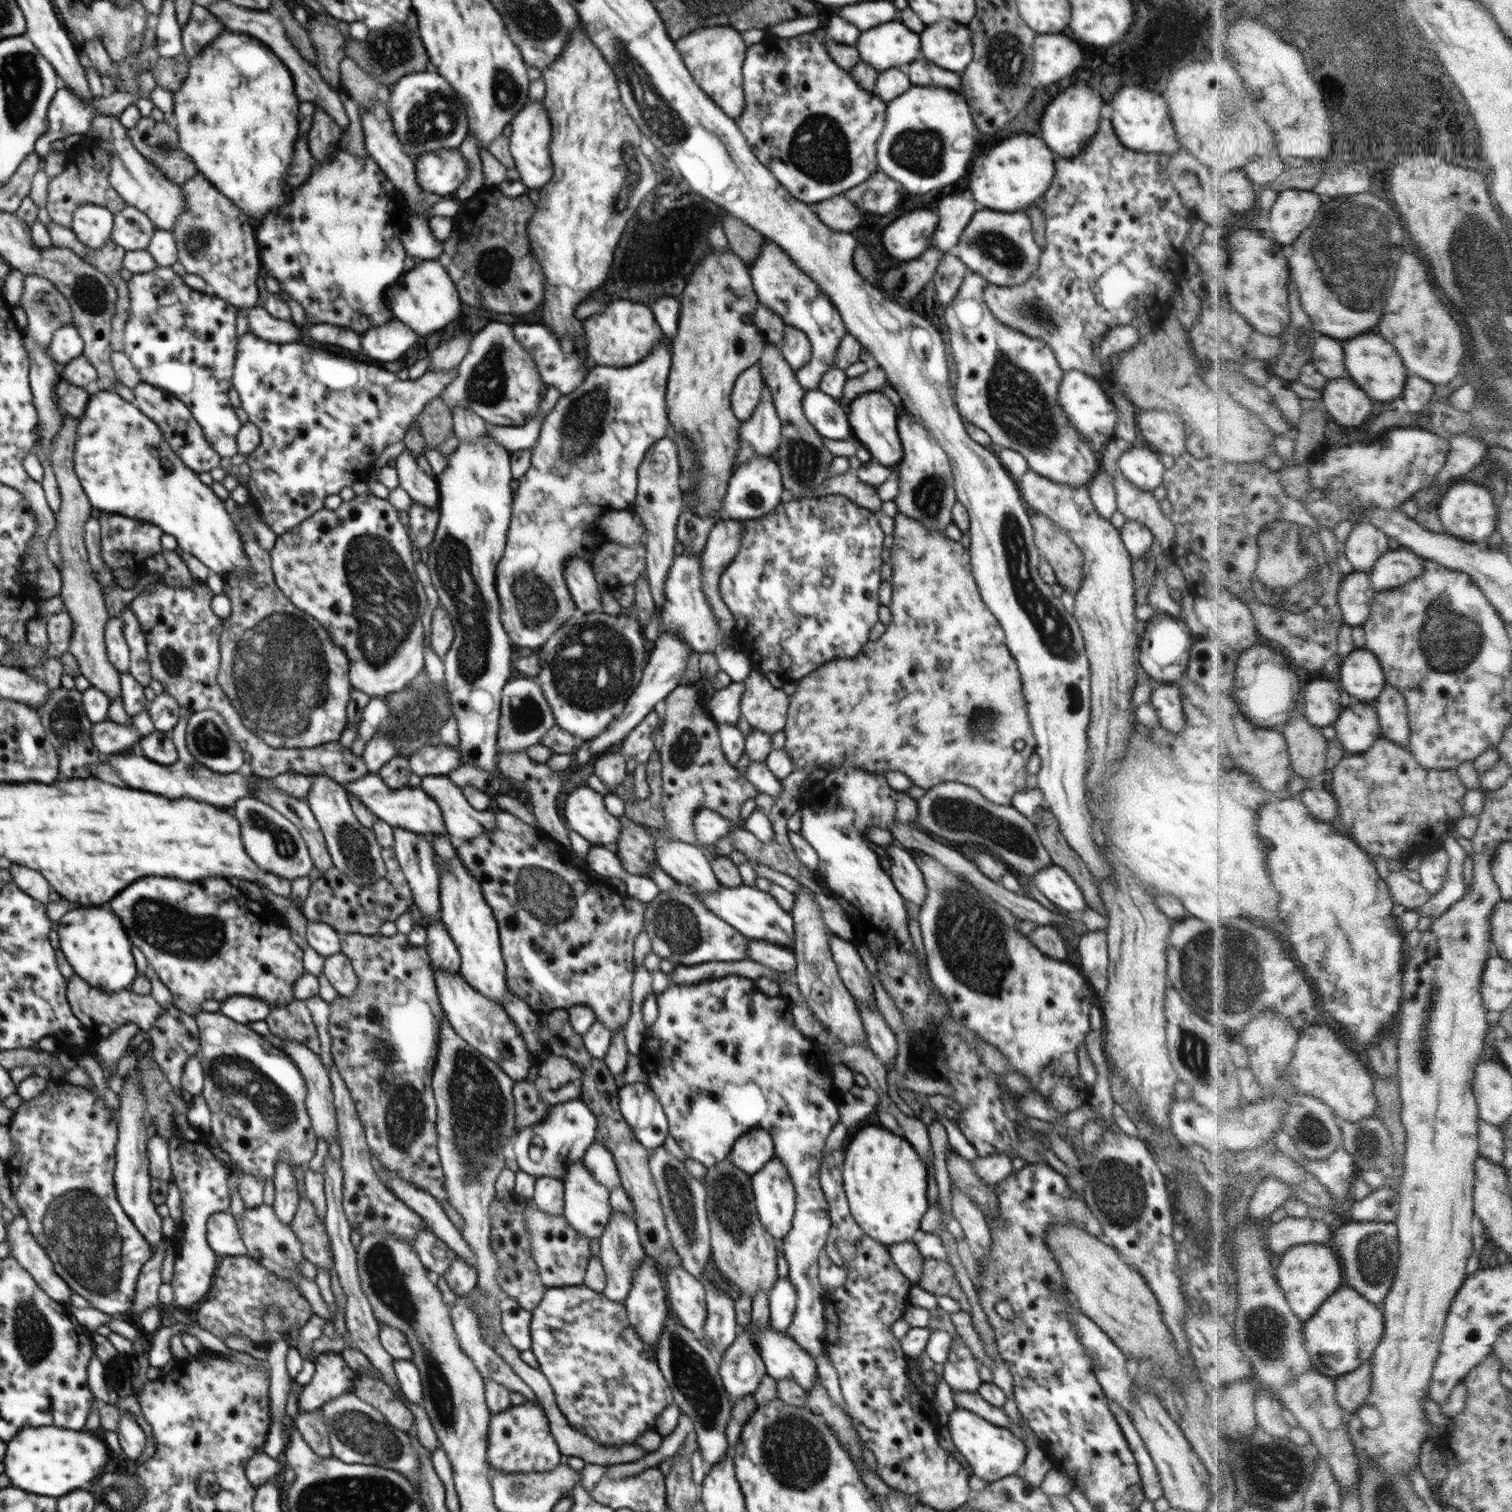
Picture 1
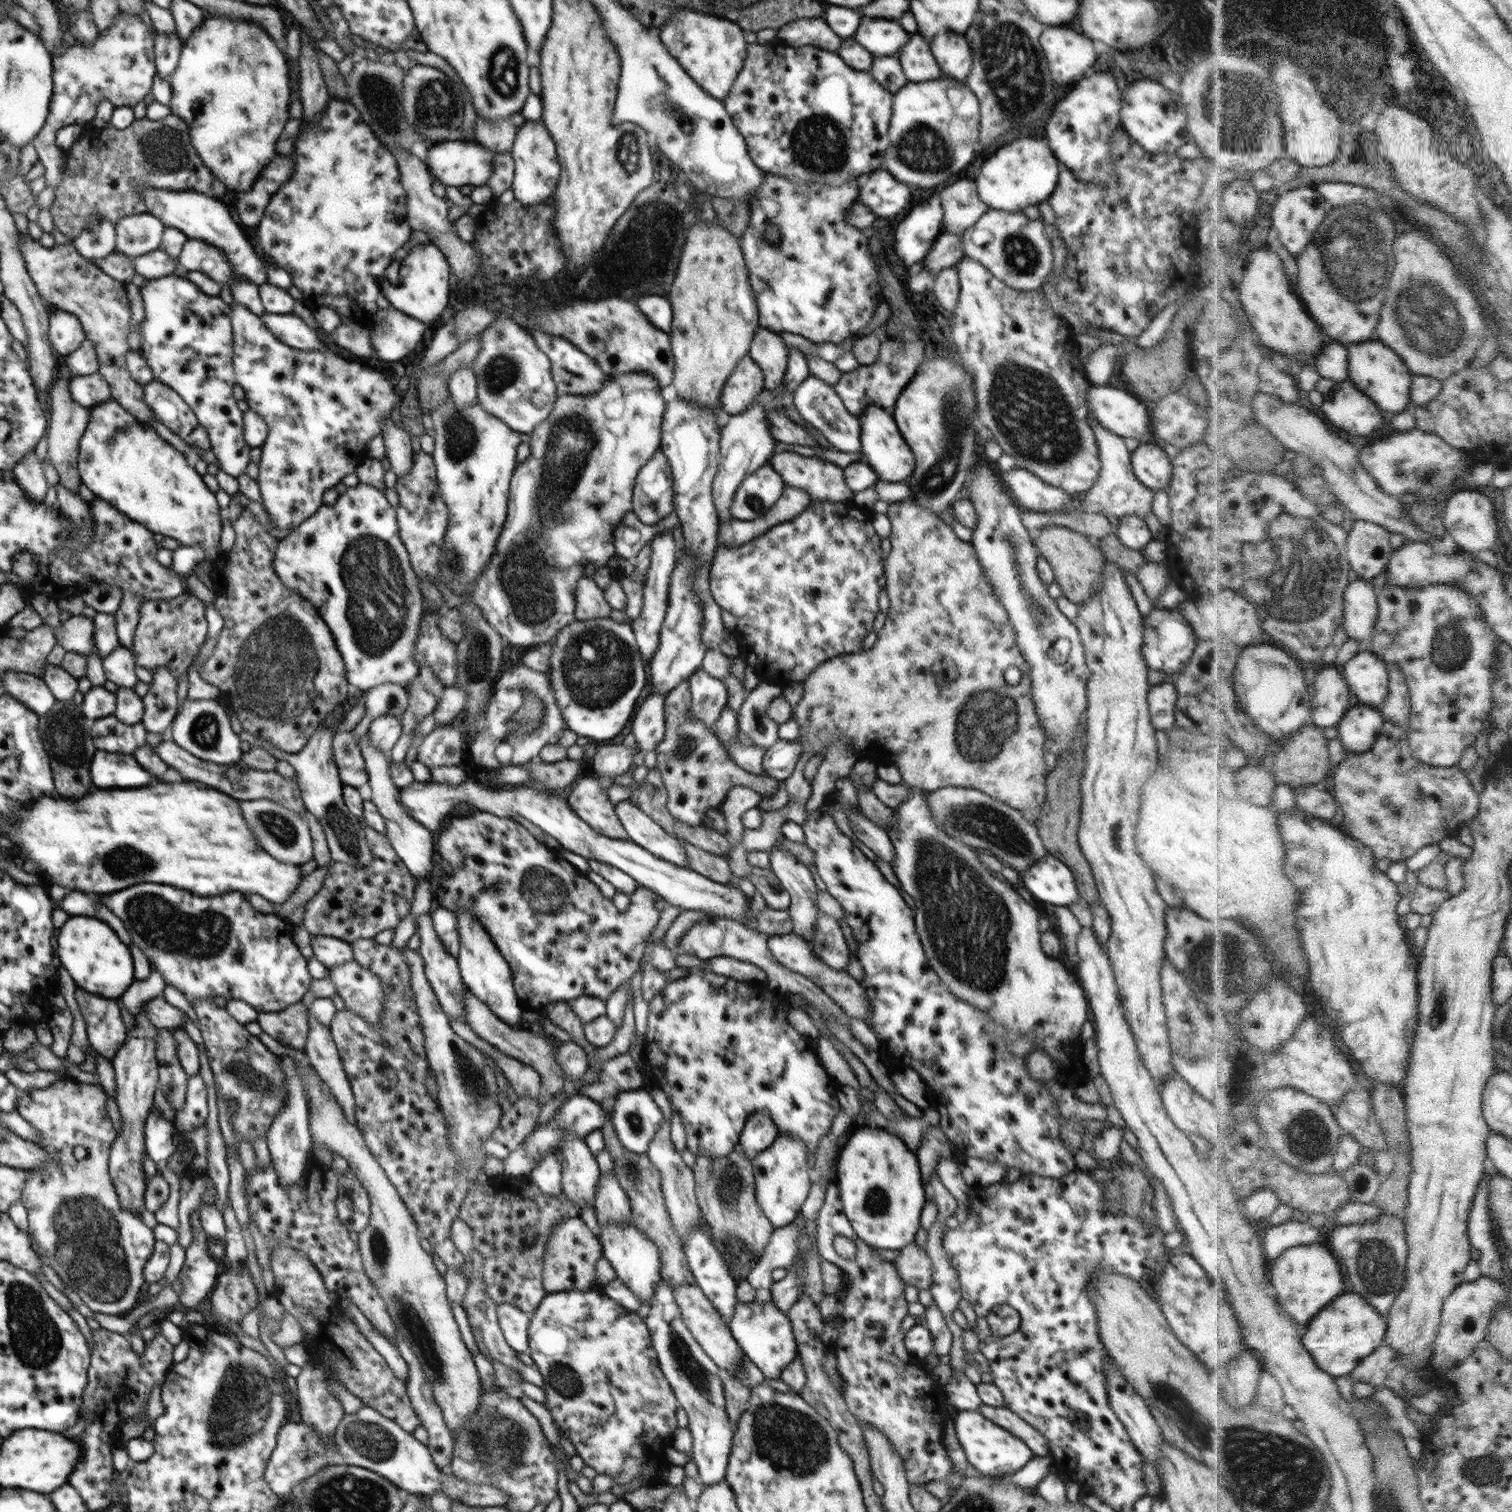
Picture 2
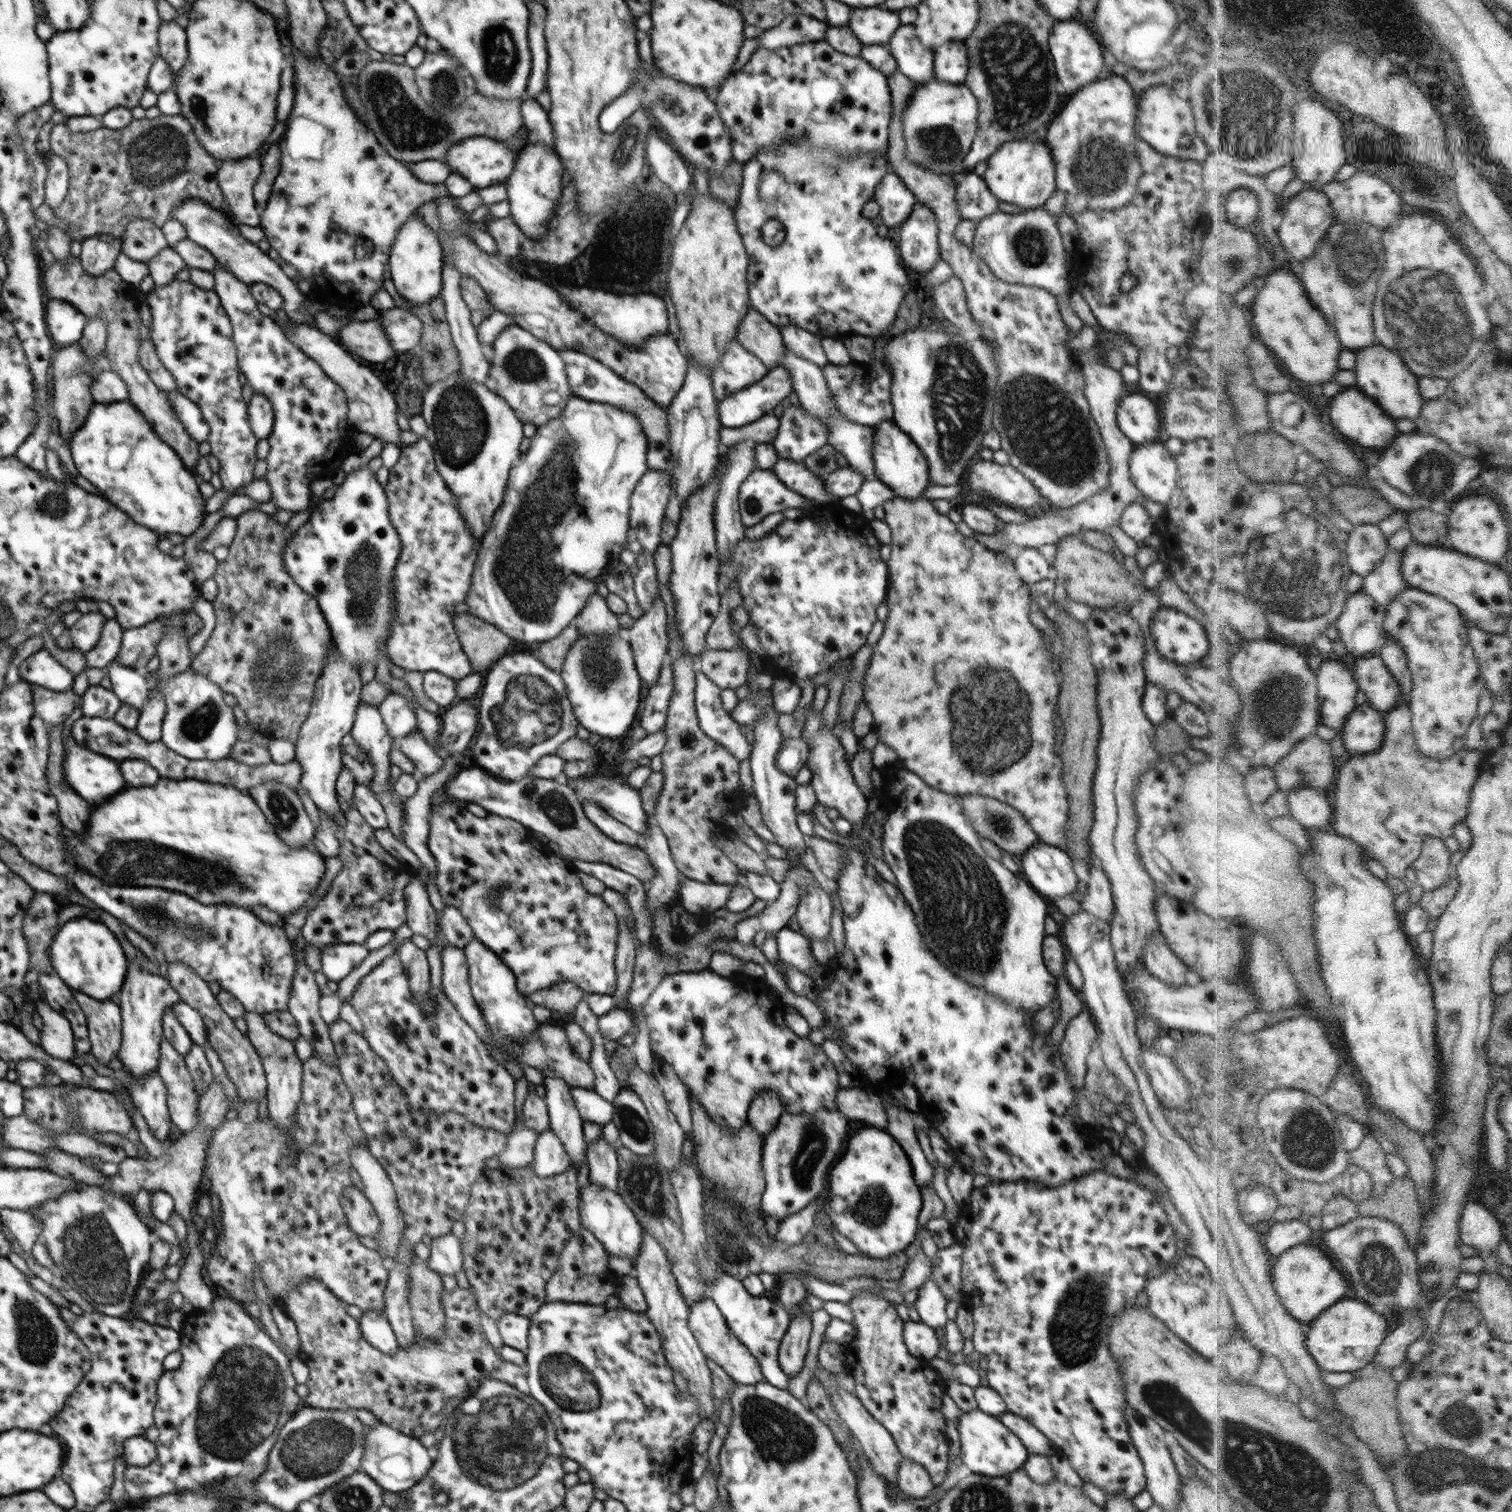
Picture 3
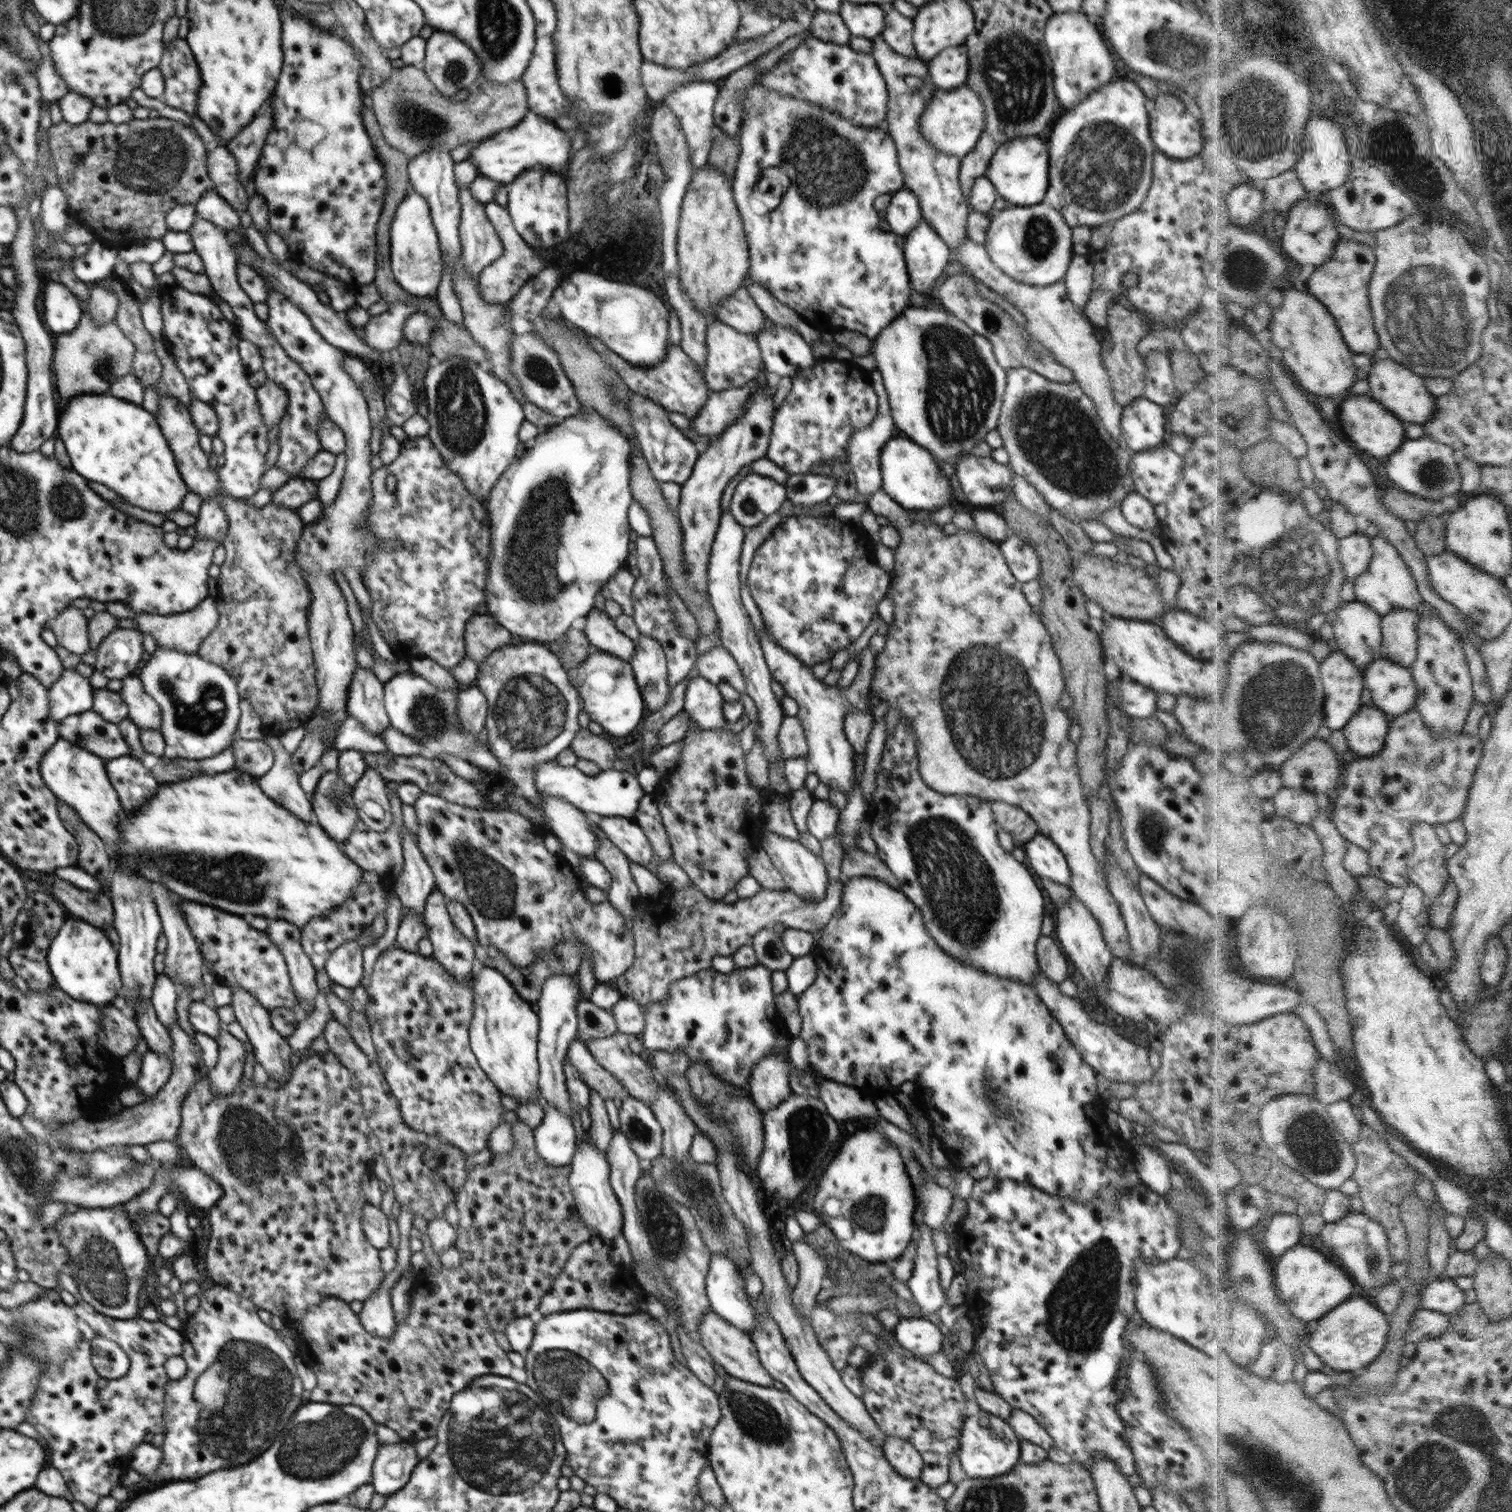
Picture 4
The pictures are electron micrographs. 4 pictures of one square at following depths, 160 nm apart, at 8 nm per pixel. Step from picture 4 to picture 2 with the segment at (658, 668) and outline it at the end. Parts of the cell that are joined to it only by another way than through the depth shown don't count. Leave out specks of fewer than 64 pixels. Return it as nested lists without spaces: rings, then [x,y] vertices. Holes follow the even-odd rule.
[[[661,450],[655,451],[637,474],[631,511],[644,524],[661,526],[661,520],[675,510],[674,501],[673,474],[668,459]],[[662,529],[655,537],[642,547],[635,557],[634,566],[639,572],[639,580],[643,585],[643,605],[640,616],[630,624],[644,660],[649,661],[659,645],[660,631],[669,605],[670,577],[676,565],[676,542],[670,530]]]

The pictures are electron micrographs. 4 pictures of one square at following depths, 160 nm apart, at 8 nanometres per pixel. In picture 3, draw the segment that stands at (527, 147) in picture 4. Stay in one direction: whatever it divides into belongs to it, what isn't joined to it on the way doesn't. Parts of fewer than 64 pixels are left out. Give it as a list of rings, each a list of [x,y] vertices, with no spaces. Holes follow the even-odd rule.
[[[530,99],[521,102],[523,124],[527,128],[526,145],[554,146],[554,133],[546,110],[536,101]],[[475,136],[453,144],[448,149],[444,161],[447,162],[452,173],[456,172],[466,178],[475,189],[484,188],[507,180],[513,171],[515,158],[522,149],[523,147],[510,148],[499,140],[487,136]]]

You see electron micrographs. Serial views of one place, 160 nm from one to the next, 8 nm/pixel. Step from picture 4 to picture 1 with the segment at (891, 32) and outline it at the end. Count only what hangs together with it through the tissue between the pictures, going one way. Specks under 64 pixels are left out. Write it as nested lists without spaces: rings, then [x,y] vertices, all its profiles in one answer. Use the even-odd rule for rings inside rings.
[[[924,56],[916,59],[905,67],[911,83],[916,86],[938,86],[950,88],[956,92],[961,91],[960,74],[945,71],[937,67],[933,62],[926,60]]]

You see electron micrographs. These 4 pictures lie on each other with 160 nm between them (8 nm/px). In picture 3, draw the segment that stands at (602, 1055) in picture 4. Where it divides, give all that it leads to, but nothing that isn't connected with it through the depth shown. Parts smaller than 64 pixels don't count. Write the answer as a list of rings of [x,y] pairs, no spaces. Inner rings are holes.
[[[634,1061],[631,1066],[627,1066],[627,1069],[629,1070],[628,1089],[632,1089],[642,1099],[642,1102],[647,1108],[649,1119],[655,1128],[655,1145],[652,1156],[655,1157],[655,1160],[669,1173],[670,1176],[670,1172],[673,1172],[675,1168],[678,1168],[681,1163],[683,1142],[688,1137],[684,1134],[680,1124],[676,1121],[676,1117],[674,1117],[674,1114],[668,1108],[668,1102],[664,1099],[664,1093],[662,1093],[662,1089],[660,1089],[652,1072],[642,1070],[634,1063]]]

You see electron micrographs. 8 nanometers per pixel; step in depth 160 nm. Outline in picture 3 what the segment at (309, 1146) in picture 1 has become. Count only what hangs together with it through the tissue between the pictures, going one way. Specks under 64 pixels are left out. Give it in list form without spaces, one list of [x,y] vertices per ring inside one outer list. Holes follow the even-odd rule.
[[[179,960],[168,962],[168,976],[170,986],[180,995],[181,1000],[188,1003],[203,1018],[208,1035],[206,1045],[210,1045],[218,1054],[227,1076],[235,1084],[243,1102],[256,1100],[259,1103],[267,1096],[266,1073],[260,1055],[249,1038],[235,1025],[233,1018],[222,1010],[217,996],[210,991],[208,982],[202,980],[189,966]]]

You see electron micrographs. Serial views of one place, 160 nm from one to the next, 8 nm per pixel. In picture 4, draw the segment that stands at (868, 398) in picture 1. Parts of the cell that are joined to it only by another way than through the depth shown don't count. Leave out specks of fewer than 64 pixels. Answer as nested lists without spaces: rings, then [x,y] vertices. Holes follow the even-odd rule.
[[[903,435],[892,437],[884,443],[880,453],[881,488],[886,494],[895,500],[903,509],[938,510],[944,505],[950,504],[952,489],[948,478],[940,468],[935,458],[919,444]]]

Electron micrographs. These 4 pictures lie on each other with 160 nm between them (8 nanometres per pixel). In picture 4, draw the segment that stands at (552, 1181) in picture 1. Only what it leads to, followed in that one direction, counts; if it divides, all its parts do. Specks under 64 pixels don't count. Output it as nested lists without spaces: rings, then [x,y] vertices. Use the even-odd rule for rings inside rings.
[[[549,1103],[544,1108],[544,1120],[533,1129],[536,1152],[552,1166],[570,1165],[577,1147],[572,1118]]]

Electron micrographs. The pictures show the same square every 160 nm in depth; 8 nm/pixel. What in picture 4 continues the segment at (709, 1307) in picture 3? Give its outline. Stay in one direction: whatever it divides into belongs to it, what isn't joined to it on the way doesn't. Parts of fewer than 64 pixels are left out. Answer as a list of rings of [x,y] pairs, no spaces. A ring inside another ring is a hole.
[[[710,1311],[700,1322],[696,1334],[697,1339],[705,1346],[709,1355],[724,1368],[731,1378],[733,1377],[749,1384],[763,1385],[764,1387],[773,1386],[775,1381],[760,1362],[756,1345],[739,1328],[734,1327],[718,1314]]]

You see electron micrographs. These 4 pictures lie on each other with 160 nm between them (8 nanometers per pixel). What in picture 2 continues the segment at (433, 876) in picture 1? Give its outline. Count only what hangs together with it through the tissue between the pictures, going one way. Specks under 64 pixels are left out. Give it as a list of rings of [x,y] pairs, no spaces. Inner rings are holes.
[[[368,734],[363,736],[358,744],[364,757],[365,770],[369,778],[367,783],[372,788],[371,802],[374,802],[380,815],[385,820],[385,836],[388,838],[392,849],[396,851],[396,854],[406,865],[409,873],[415,880],[416,878],[421,880],[421,878],[429,876],[432,868],[434,868],[432,854],[436,851],[436,835],[434,832],[422,827],[422,824],[408,815],[408,811],[404,809],[404,806],[400,805],[400,790],[392,783],[392,777],[390,777],[390,756],[371,743],[371,737]]]

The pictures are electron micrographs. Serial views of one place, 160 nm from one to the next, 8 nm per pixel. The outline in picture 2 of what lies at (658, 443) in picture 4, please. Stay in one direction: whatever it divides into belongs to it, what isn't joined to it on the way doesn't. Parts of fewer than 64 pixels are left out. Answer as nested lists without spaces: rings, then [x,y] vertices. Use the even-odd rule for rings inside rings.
[[[532,332],[532,338],[540,351],[544,352],[552,364],[552,378],[555,381],[559,394],[587,395],[602,388],[602,385],[610,378],[604,373],[594,359],[580,351],[572,342],[560,336],[550,336],[546,332]]]

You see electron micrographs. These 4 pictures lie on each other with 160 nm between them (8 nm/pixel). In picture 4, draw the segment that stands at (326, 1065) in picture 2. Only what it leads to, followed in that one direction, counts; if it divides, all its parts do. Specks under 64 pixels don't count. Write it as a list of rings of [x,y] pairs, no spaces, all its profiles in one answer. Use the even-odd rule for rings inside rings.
[[[271,919],[264,931],[284,955],[296,995],[295,1008],[305,1004],[306,1010],[313,1010],[320,990],[315,979],[316,970],[301,945],[301,928],[282,919]]]

